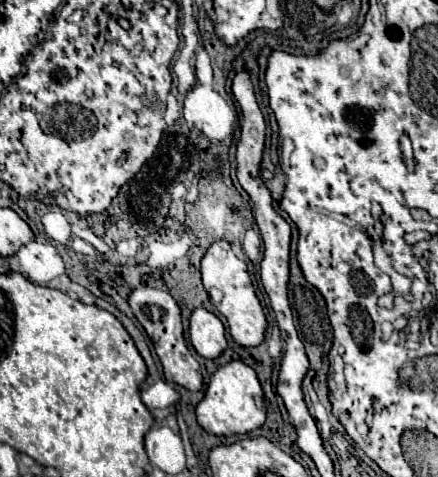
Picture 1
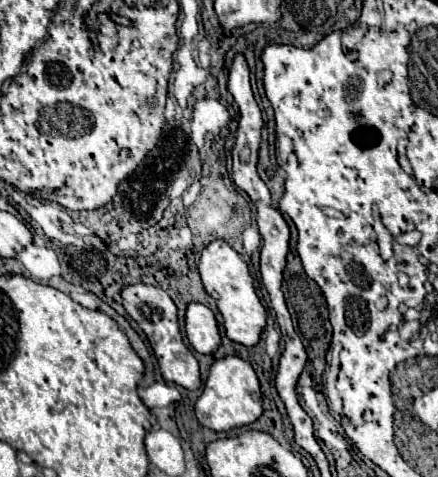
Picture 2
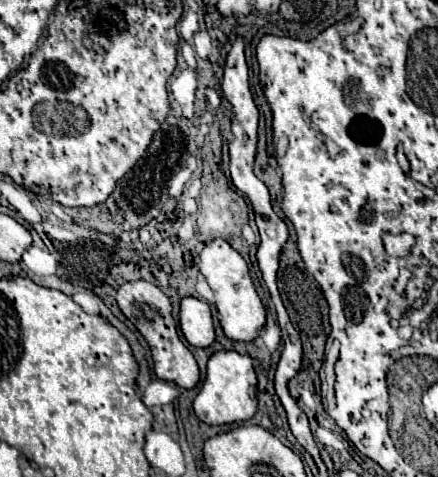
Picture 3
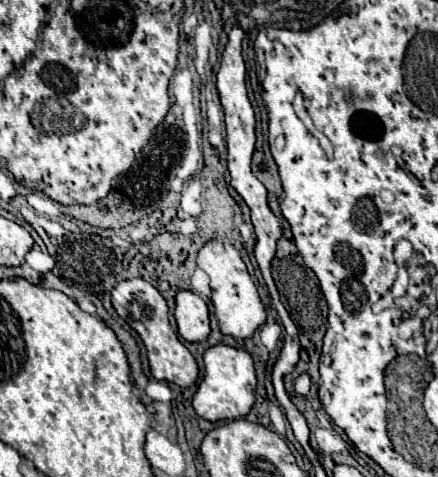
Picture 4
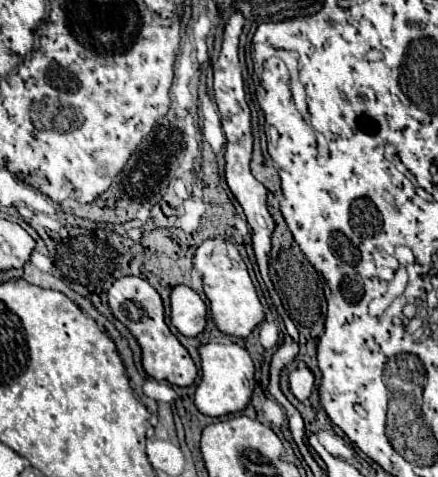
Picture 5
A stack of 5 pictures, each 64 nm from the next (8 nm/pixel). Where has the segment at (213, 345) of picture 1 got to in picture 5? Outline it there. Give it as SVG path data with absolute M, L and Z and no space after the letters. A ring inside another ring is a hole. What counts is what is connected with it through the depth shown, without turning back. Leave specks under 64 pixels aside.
M174 286L170 292L170 320L184 336L198 336L206 326L206 304L188 286Z

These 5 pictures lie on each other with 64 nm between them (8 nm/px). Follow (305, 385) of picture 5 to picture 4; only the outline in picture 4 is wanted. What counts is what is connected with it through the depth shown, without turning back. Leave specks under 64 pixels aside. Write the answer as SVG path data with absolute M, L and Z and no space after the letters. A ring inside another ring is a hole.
M300 374L300 376L294 380L294 390L296 390L296 394L306 396L306 394L310 392L310 384L312 384L310 376L308 376L308 374Z

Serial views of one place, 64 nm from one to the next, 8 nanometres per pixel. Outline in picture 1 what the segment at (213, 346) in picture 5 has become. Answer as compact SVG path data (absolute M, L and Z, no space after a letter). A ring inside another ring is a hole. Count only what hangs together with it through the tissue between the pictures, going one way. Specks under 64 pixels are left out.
M232 360L224 366L218 366L210 376L204 398L196 406L196 418L206 432L216 436L248 434L260 428L266 420L266 406L254 368L250 368L242 360Z

